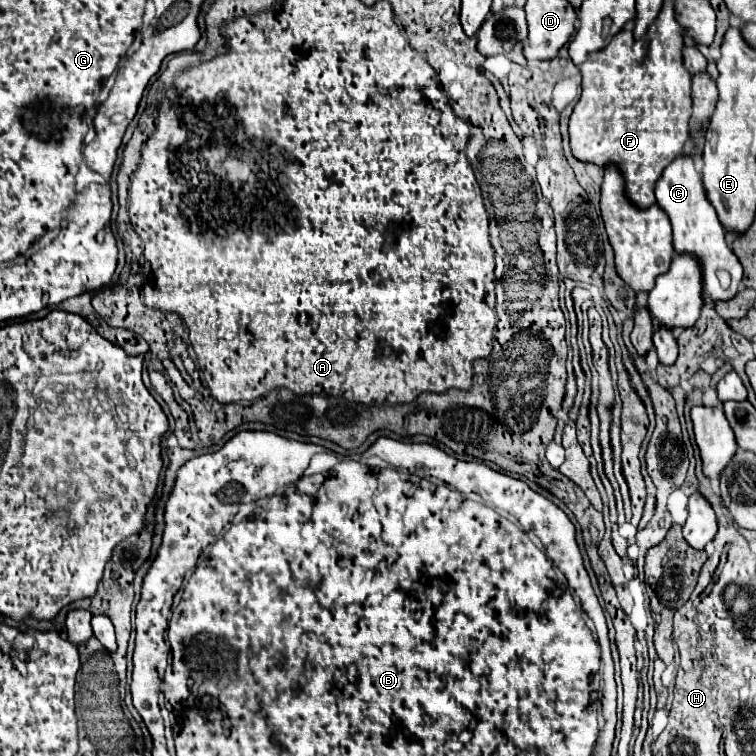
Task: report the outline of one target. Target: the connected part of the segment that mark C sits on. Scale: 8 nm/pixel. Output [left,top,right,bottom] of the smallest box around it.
[655,155,743,301]

